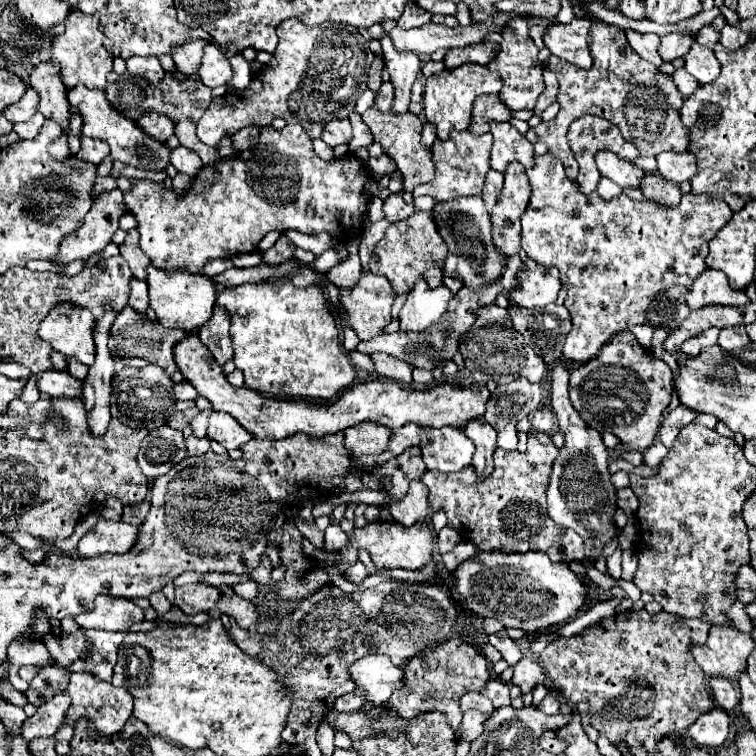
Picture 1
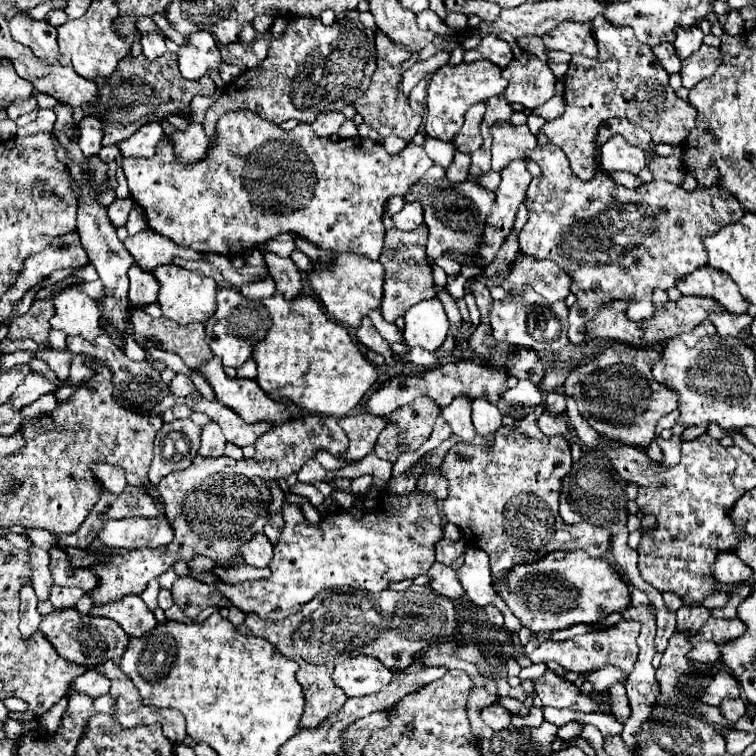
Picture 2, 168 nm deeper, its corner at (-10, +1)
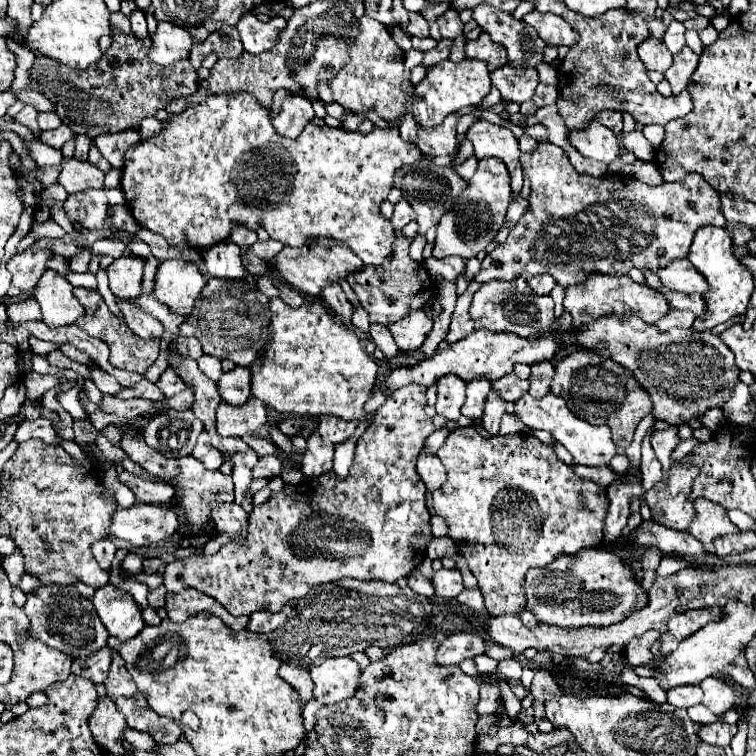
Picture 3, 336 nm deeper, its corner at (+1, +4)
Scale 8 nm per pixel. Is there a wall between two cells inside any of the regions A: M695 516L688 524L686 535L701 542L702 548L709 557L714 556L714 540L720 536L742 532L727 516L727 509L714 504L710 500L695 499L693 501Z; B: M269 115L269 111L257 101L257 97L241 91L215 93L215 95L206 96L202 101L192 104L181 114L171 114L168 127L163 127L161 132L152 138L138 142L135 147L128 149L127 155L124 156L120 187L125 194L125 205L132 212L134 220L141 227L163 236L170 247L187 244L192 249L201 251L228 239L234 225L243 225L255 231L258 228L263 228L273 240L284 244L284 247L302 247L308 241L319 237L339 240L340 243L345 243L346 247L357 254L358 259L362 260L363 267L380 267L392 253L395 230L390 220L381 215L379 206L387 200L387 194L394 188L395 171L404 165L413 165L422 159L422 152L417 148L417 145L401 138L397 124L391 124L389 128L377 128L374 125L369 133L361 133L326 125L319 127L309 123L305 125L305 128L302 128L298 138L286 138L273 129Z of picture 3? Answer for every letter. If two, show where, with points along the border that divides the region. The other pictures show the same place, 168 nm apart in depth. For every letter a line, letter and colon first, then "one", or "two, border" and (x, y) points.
A: one
B: one

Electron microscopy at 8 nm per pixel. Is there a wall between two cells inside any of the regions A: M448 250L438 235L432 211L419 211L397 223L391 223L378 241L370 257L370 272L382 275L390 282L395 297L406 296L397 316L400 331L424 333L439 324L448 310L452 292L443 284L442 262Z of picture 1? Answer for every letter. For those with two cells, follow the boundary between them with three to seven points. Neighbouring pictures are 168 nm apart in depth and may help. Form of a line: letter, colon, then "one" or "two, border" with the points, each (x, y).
A: two, border (442, 283), (430, 288), (420, 278), (406, 296)

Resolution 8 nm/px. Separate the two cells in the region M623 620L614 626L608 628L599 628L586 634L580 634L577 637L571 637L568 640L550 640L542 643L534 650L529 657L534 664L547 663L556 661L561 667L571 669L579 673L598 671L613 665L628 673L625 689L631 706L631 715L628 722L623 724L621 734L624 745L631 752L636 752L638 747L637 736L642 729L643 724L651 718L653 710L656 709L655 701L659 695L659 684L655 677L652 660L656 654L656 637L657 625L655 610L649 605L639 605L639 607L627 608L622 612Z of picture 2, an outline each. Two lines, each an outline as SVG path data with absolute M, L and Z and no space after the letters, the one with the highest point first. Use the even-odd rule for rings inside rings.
M644 604L639 605L639 607L625 609L622 612L622 617L623 620L639 621L642 625L640 636L637 640L639 655L632 672L628 674L628 679L626 679L625 682L625 689L631 706L631 715L630 718L628 718L628 722L623 724L623 731L621 734L625 747L631 750L631 752L636 752L638 747L637 736L639 735L643 724L651 718L653 710L656 709L655 701L656 697L659 695L659 684L655 677L656 669L652 666L652 660L654 654L656 654L656 645L654 644L654 637L656 637L657 632L656 614L651 606Z
M622 620L614 626L601 627L586 634L571 637L568 640L546 641L534 650L529 657L534 664L546 664L549 661L556 661L561 667L571 669L572 672L598 671L598 669L602 669L606 665L613 665L618 669L622 669L624 673L630 674L639 655L637 640L641 628L642 625L639 621Z

